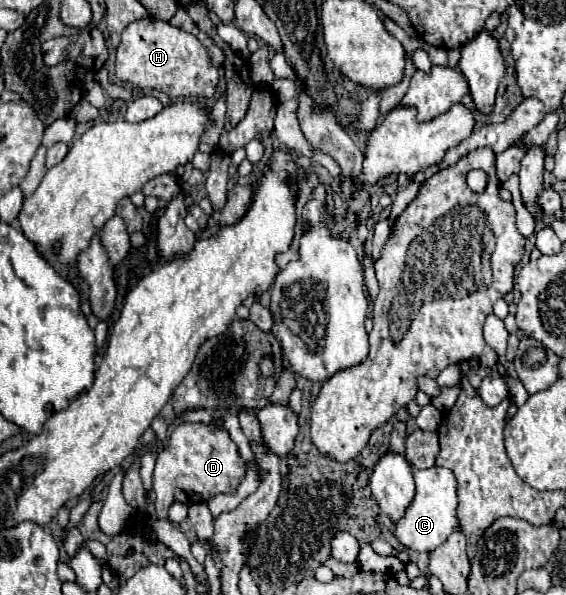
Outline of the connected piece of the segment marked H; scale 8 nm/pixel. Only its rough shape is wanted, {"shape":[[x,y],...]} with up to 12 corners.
{"shape":[[128,24],[116,76],[172,98],[212,98],[218,70],[194,34]]}

